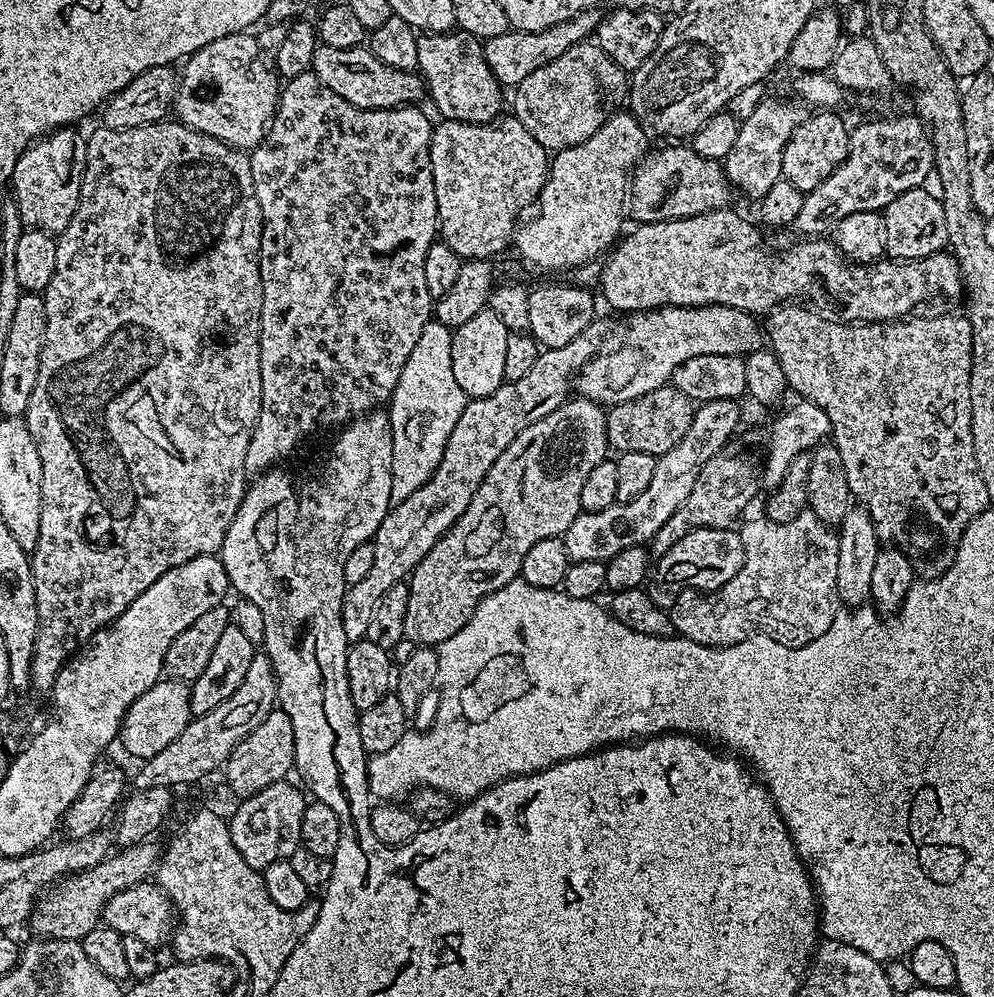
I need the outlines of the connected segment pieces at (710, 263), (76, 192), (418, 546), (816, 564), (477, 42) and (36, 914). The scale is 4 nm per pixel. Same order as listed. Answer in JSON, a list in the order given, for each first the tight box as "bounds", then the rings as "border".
[{"bounds":[598,207,962,322],"border":[[[731,207],[717,208],[714,212],[703,212],[697,216],[683,216],[677,220],[653,220],[651,222],[640,222],[635,226],[636,229],[629,234],[625,235],[607,253],[606,259],[603,261],[602,271],[598,277],[598,288],[604,291],[604,296],[617,308],[618,311],[624,312],[623,314],[631,314],[642,312],[645,309],[661,308],[664,305],[698,305],[698,304],[725,304],[730,307],[738,307],[742,311],[750,312],[753,314],[767,313],[769,310],[791,301],[793,298],[804,298],[800,296],[817,296],[820,300],[825,300],[828,304],[833,304],[837,308],[841,317],[847,318],[852,322],[867,322],[870,320],[899,320],[907,317],[913,311],[912,308],[915,304],[920,304],[927,298],[928,292],[945,292],[948,296],[961,295],[962,292],[962,271],[959,263],[951,255],[937,254],[929,256],[926,260],[910,260],[903,261],[895,258],[883,258],[877,264],[848,264],[848,260],[831,244],[827,238],[804,238],[800,241],[801,244],[792,244],[785,252],[767,252],[766,249],[760,248],[764,244],[764,240],[760,237],[760,232],[748,220],[743,220],[738,213],[732,212]]]},{"bounds":[10,126,88,234],"border":[[[61,126],[29,144],[18,158],[10,184],[16,187],[14,199],[24,228],[36,227],[59,234],[70,226],[70,218],[74,218],[74,210],[78,210],[88,149],[85,133],[76,130],[72,126]]]},{"bounds":[342,467,472,642],"border":[[[433,467],[430,478],[425,484],[411,489],[408,495],[389,507],[386,518],[378,526],[370,543],[374,546],[374,563],[366,573],[366,578],[347,585],[342,602],[342,626],[346,630],[349,641],[355,642],[367,637],[370,630],[374,610],[378,610],[378,602],[382,602],[386,590],[390,586],[407,581],[412,571],[430,554],[434,542],[438,542],[454,526],[454,522],[470,506],[472,499],[458,498],[454,492],[448,492],[444,486],[450,482],[446,474]]]},{"bounds":[670,510,842,646],"border":[[[810,510],[798,513],[790,522],[774,522],[767,518],[748,520],[739,525],[738,531],[747,538],[744,541],[744,561],[738,574],[721,588],[677,591],[676,601],[670,605],[673,629],[685,640],[713,646],[736,644],[753,634],[775,634],[784,643],[795,646],[826,634],[842,604],[838,594],[837,533]]]},{"bounds":[416,30,505,124],"border":[[[463,30],[428,32],[420,36],[416,63],[430,96],[432,92],[433,102],[444,111],[444,114],[451,113],[455,119],[469,120],[472,124],[487,124],[495,121],[501,115],[499,112],[504,108],[503,91],[505,89],[502,87],[501,80],[492,72],[492,67],[488,64],[488,55],[481,37],[473,36],[472,33]]]},{"bounds":[30,838,162,941],"border":[[[156,838],[141,840],[139,844],[129,844],[119,849],[109,860],[100,860],[80,873],[69,874],[44,889],[36,898],[32,909],[30,925],[35,935],[50,940],[83,941],[90,930],[101,923],[106,902],[118,892],[134,884],[145,883],[153,875],[162,855],[162,844]]]}]

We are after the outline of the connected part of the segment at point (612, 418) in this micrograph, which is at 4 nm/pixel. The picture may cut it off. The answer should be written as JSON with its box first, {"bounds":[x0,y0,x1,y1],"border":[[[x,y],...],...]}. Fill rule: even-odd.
{"bounds":[606,386,693,457],"border":[[[671,386],[650,390],[650,394],[642,394],[630,402],[611,405],[606,412],[609,445],[617,453],[645,452],[655,457],[666,454],[666,450],[678,446],[682,434],[690,430],[693,411],[693,397]]]}

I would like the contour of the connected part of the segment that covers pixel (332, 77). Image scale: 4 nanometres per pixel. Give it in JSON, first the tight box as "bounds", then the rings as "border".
{"bounds":[311,44,426,108],"border":[[[320,44],[313,56],[311,69],[324,84],[359,108],[395,108],[398,102],[415,101],[412,100],[415,96],[426,92],[419,75],[403,68],[391,68],[368,46],[335,48]]]}

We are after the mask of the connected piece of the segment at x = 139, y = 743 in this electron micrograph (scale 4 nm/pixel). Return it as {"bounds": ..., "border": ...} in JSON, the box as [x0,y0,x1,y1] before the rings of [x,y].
{"bounds":[122,678,192,762],"border":[[[161,678],[157,680],[154,686],[150,686],[150,690],[146,690],[140,695],[124,715],[124,723],[122,725],[122,740],[124,736],[124,748],[132,756],[137,756],[137,761],[143,762],[150,758],[154,758],[154,754],[161,753],[162,749],[177,738],[182,730],[186,729],[188,723],[191,722],[192,703],[190,702],[191,687],[185,681],[175,678]]]}

